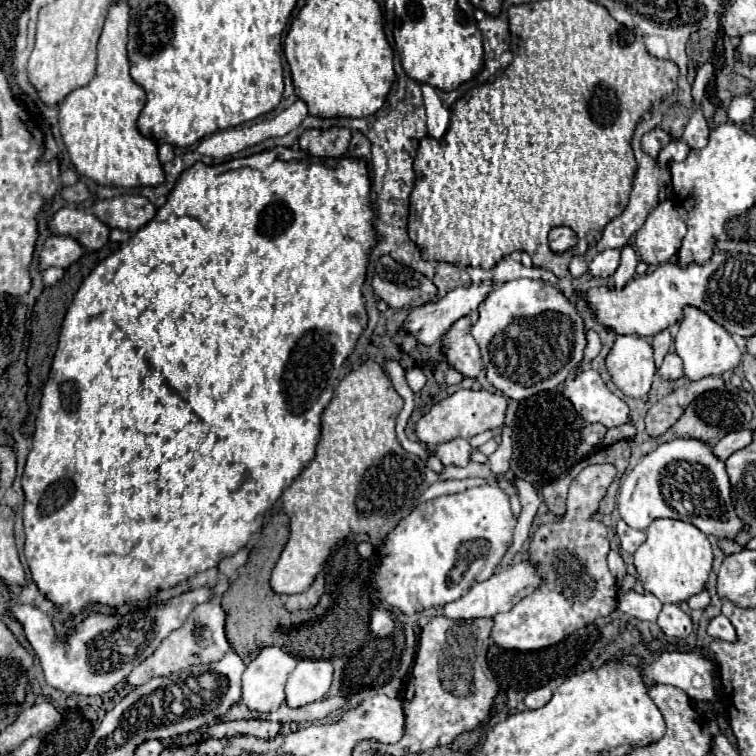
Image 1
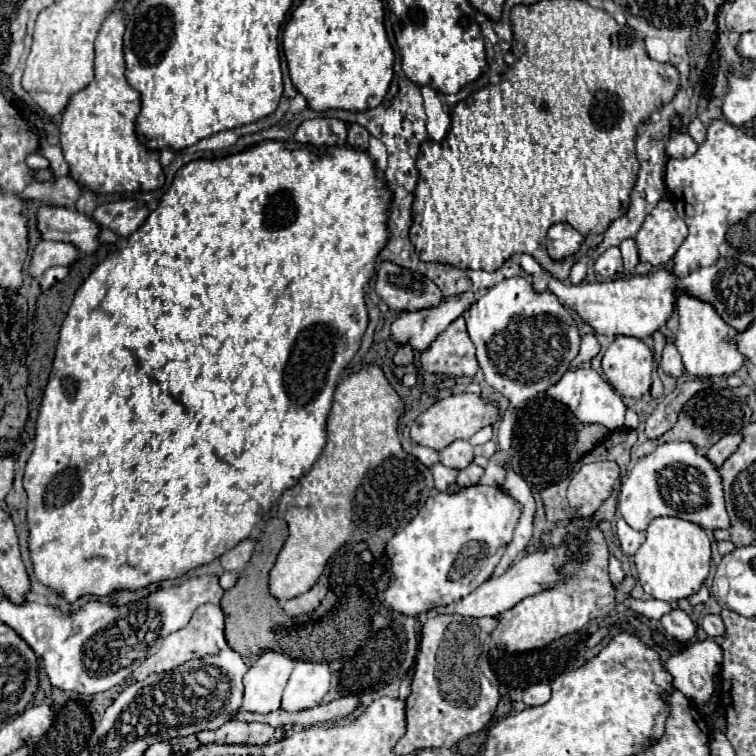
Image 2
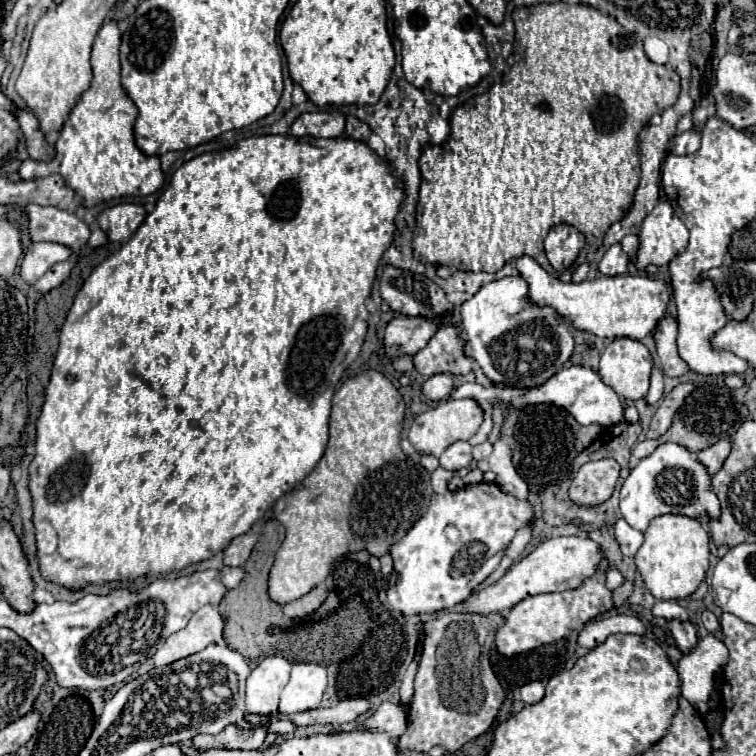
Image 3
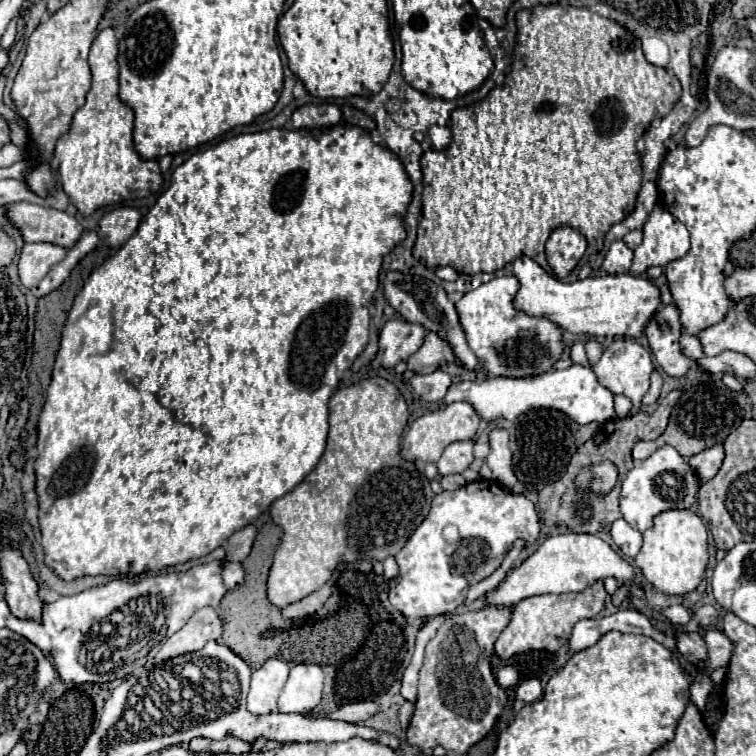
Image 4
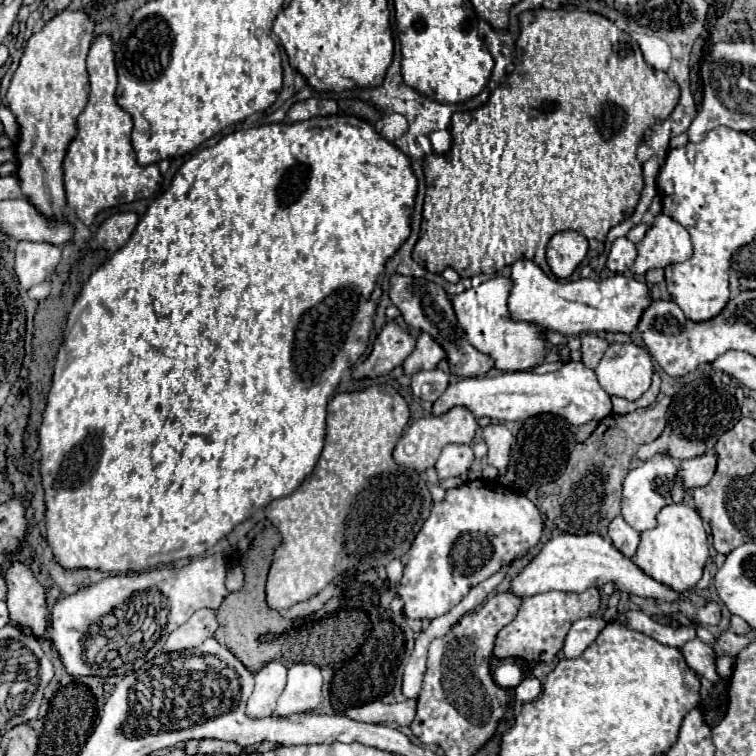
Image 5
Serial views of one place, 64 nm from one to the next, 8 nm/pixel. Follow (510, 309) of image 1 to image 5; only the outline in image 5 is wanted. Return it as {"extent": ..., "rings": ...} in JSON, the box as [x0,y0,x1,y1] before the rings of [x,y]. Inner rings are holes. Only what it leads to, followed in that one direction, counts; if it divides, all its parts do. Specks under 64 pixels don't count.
{"extent":[452,278,546,370],"rings":[[[492,278],[482,282],[476,288],[468,288],[456,296],[452,296],[452,308],[456,312],[458,324],[466,332],[468,340],[480,352],[492,356],[496,360],[498,370],[530,370],[540,364],[546,356],[546,342],[540,338],[544,334],[542,328],[528,322],[514,322],[508,314],[506,300],[512,282],[508,278]]]}

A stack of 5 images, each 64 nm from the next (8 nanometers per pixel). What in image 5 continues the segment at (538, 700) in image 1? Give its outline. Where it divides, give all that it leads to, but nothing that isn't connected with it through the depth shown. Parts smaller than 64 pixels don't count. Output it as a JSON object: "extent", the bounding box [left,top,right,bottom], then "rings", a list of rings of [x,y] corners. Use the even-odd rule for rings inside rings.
{"extent":[514,676,542,702],"rings":[[[528,676],[528,678],[524,678],[524,680],[514,688],[514,692],[516,692],[516,698],[518,698],[518,700],[522,700],[522,702],[532,702],[532,700],[538,698],[538,694],[542,692],[542,684],[540,684],[538,678]]]}

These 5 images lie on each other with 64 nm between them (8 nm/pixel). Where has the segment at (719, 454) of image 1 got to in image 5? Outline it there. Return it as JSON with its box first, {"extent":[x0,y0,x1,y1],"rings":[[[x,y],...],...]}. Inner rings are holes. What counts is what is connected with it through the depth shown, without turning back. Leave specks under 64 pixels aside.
{"extent":[678,452,716,490],"rings":[[[706,452],[704,456],[682,460],[678,464],[678,480],[684,490],[698,488],[712,480],[712,472],[716,470],[716,456],[714,452]]]}

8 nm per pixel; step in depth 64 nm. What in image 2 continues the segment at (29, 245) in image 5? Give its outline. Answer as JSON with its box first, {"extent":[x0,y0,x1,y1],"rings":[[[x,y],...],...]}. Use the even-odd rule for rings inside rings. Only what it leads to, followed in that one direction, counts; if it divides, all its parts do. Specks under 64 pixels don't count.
{"extent":[26,242,76,278],"rings":[[[38,242],[32,258],[30,258],[30,266],[26,268],[26,272],[32,278],[40,278],[48,268],[52,266],[70,266],[76,258],[76,248],[72,248],[72,244],[64,244],[64,242]]]}

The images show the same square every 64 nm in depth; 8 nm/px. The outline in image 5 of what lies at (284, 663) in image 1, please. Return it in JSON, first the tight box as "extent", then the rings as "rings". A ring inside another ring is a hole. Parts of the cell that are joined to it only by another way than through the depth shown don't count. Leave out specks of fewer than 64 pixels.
{"extent":[246,662,286,720],"rings":[[[268,662],[254,678],[256,688],[248,700],[246,714],[256,720],[274,714],[276,700],[286,686],[286,666],[280,662]]]}

